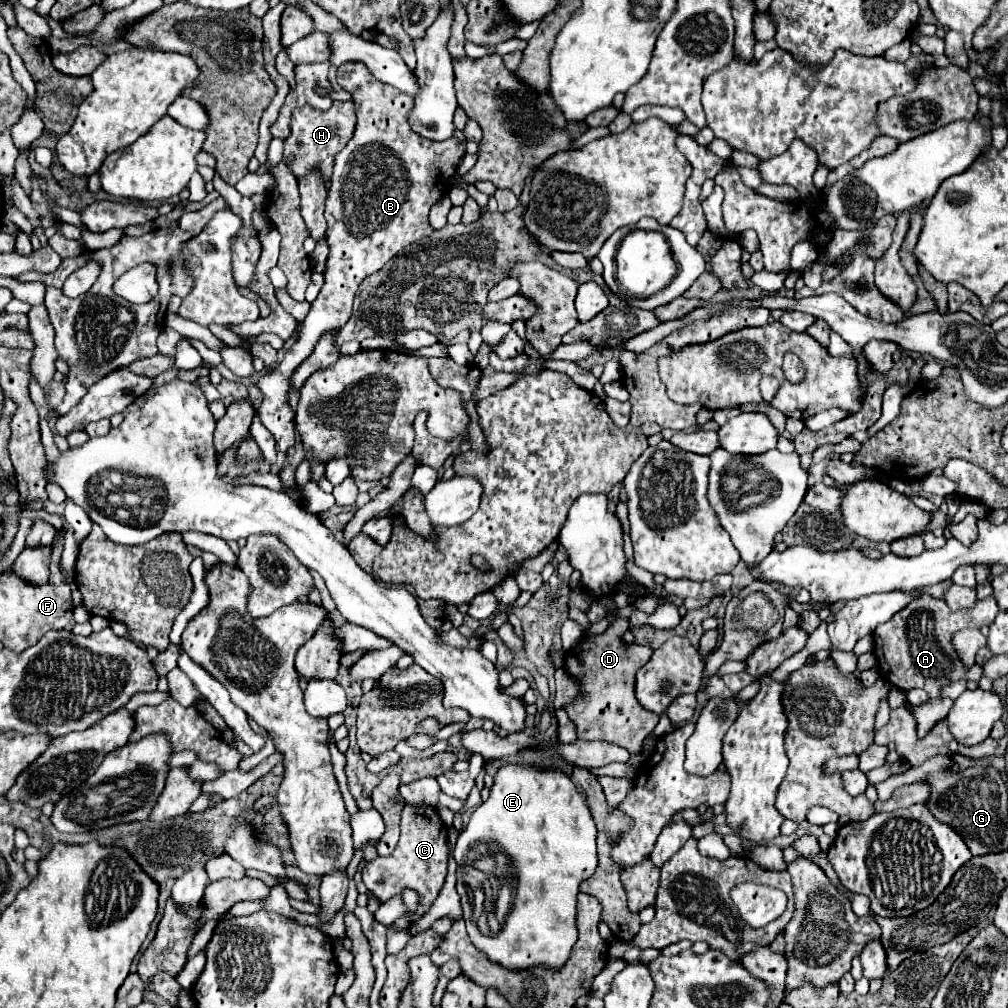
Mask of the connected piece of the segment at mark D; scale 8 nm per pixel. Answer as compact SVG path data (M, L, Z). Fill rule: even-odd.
M616 618L604 634L584 636L572 650L566 652L564 668L578 682L578 696L564 706L570 720L576 724L576 734L580 740L604 740L618 744L630 754L640 752L642 740L654 730L660 716L642 708L634 696L636 672L644 666L650 656L650 646L626 644L622 634L628 630L626 618Z

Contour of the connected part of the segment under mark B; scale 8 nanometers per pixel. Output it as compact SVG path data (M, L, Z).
M342 64L336 72L336 82L352 94L352 100L356 104L356 130L352 140L336 154L332 184L328 190L326 200L326 242L330 246L330 254L326 260L324 270L324 286L318 294L318 298L312 302L312 308L302 322L302 330L298 340L290 346L290 350L284 354L282 364L258 380L258 386L264 394L264 402L260 406L260 418L262 424L274 434L280 452L286 452L294 444L294 414L288 404L288 392L290 392L290 374L314 352L314 346L318 340L332 330L340 330L352 316L352 300L354 294L364 278L378 272L390 258L394 258L400 250L410 246L416 240L422 240L430 236L432 226L428 224L428 212L434 202L438 202L448 190L452 188L452 176L456 174L456 166L464 156L464 142L458 144L456 138L434 142L418 136L410 130L406 124L408 110L412 108L412 96L400 92L398 88L390 84L382 84L370 76L368 68L362 68L362 64Z

